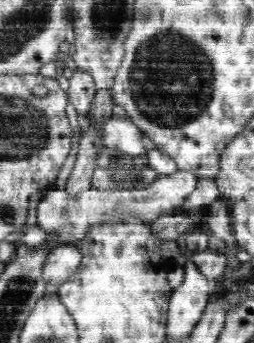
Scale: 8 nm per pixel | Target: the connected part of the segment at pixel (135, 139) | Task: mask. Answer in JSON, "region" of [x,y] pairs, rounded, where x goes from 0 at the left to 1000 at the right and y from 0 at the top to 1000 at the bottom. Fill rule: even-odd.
{"region":[[[449,338],[406,362],[402,382],[413,431],[449,431],[457,443],[516,455],[579,443],[555,382],[516,347]]]}

